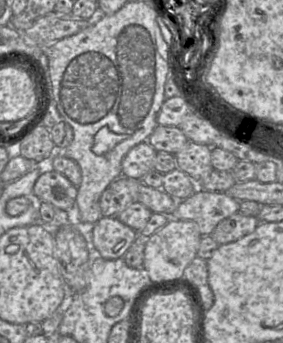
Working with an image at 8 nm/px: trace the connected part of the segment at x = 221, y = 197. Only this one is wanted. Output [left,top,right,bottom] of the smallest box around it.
[170,189,240,236]

